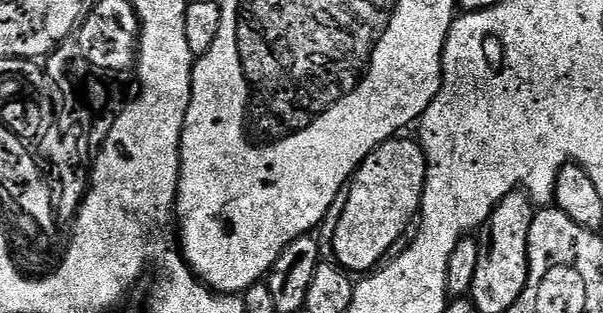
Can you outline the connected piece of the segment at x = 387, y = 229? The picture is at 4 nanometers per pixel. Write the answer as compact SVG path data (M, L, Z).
M402 138L384 140L358 166L349 180L344 195L346 204L334 227L333 256L337 266L347 272L373 272L391 254L390 246L405 233L410 222L410 226L415 222L419 214L422 189L426 183L426 159L421 146L413 138Z

